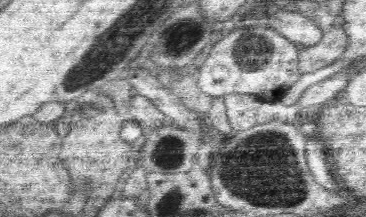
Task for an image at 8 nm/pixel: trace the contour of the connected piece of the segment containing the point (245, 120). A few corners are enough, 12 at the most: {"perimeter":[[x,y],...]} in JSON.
{"perimeter":[[257,95],[222,99],[233,132],[256,125]]}

